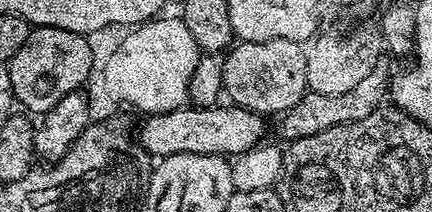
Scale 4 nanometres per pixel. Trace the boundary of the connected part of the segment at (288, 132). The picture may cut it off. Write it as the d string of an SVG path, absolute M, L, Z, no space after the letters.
M381 62L358 82L358 86L346 94L318 94L305 92L304 96L290 110L286 110L280 117L280 136L284 142L291 142L298 138L310 138L310 134L318 134L322 130L330 130L330 126L346 126L350 122L362 122L369 114L374 114L386 100L390 92L390 72L388 76L387 63Z

